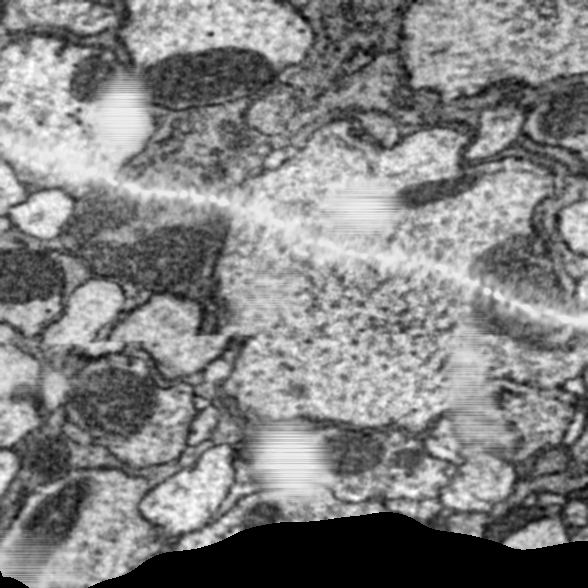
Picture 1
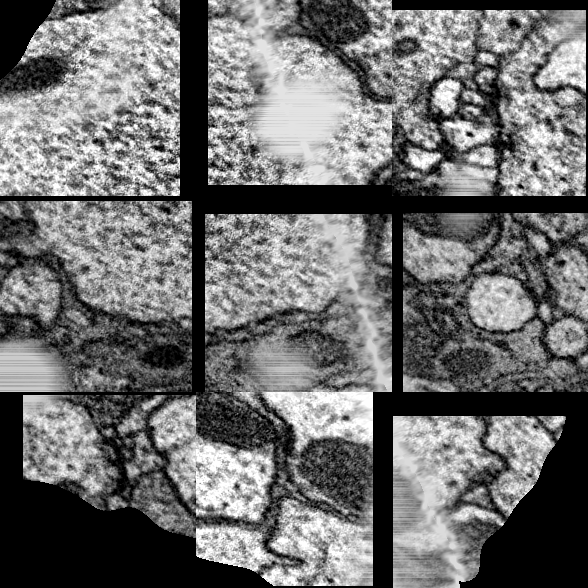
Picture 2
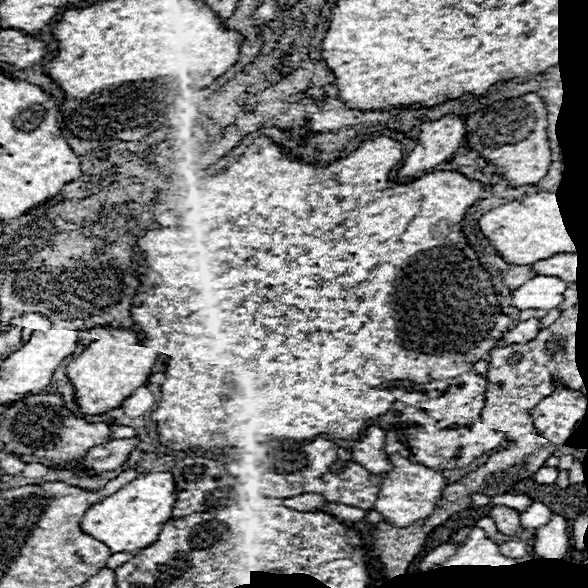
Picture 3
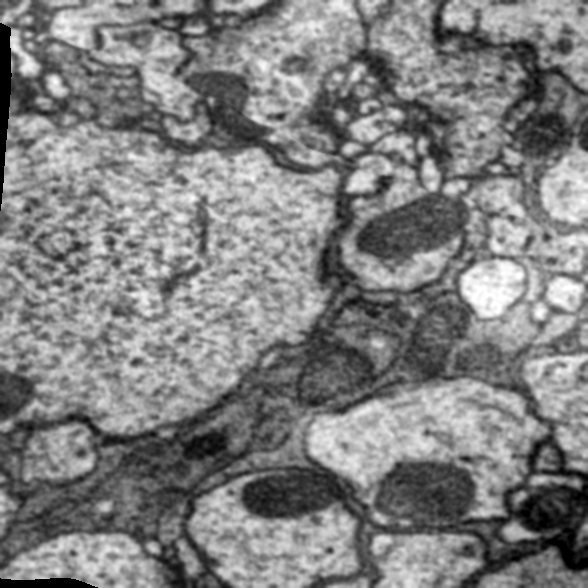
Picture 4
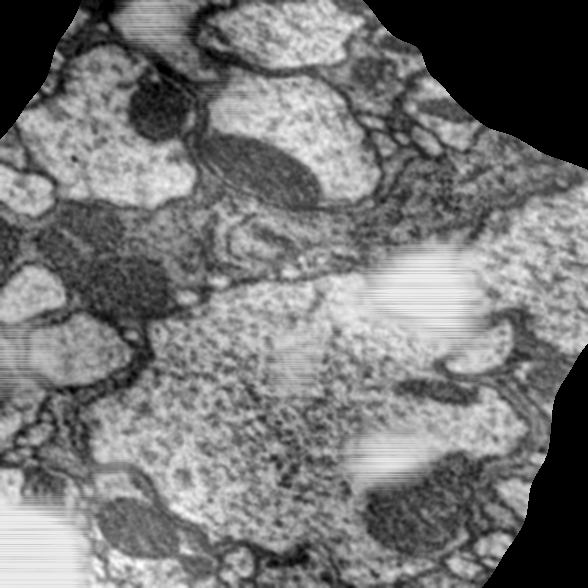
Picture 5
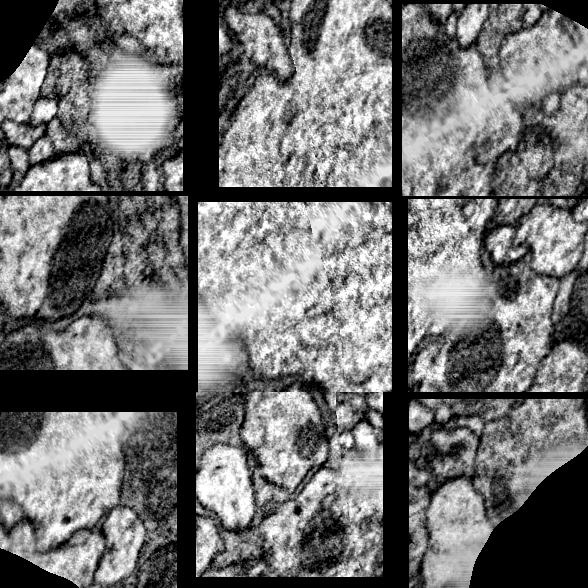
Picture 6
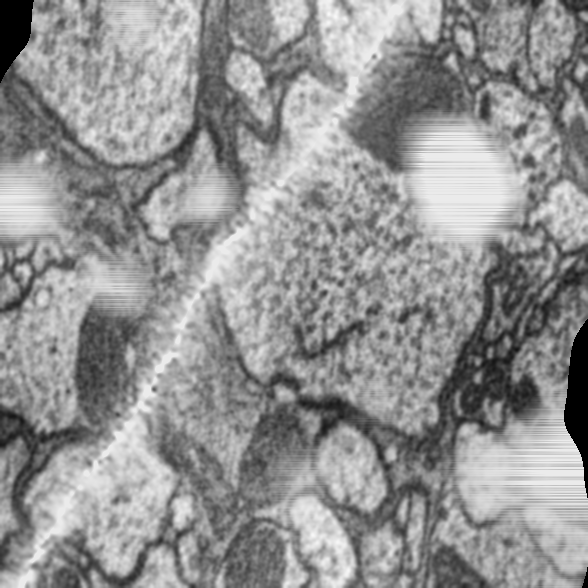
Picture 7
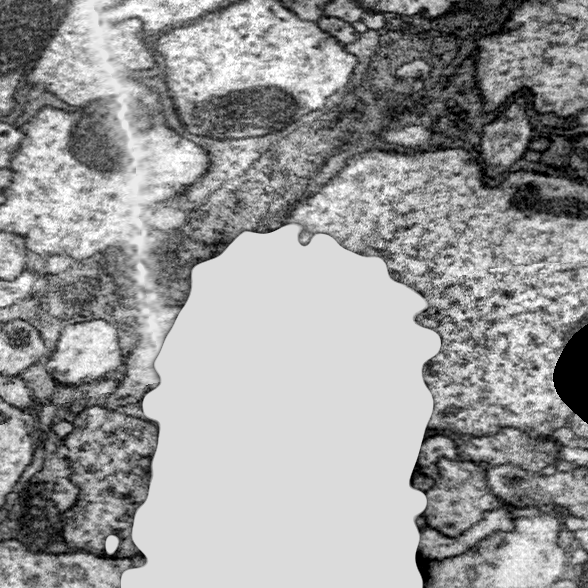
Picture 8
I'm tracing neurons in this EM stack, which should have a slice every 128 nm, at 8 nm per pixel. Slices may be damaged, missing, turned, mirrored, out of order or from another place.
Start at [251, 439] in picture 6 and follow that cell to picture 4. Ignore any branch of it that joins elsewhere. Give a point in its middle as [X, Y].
[399, 238]

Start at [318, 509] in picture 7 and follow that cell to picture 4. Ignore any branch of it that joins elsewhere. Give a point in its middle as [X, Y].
[490, 285]

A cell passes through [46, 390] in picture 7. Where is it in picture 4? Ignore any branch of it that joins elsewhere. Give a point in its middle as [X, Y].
[266, 534]

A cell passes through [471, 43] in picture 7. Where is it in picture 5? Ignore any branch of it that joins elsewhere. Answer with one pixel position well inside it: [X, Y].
[456, 565]

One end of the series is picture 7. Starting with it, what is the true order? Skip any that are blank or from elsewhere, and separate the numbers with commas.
7, 3, 1, 5, 6, 8, 2, 4

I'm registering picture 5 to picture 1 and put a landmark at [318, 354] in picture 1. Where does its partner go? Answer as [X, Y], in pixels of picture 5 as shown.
[165, 433]

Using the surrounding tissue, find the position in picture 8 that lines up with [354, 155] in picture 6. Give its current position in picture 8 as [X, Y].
[452, 294]

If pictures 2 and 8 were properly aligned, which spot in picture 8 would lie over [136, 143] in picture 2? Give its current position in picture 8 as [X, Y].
[496, 301]

